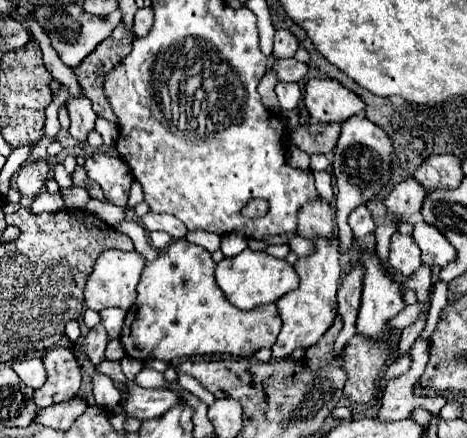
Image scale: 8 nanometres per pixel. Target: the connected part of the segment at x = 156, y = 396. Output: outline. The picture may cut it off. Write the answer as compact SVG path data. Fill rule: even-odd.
M127 380L127 398L123 400L123 412L125 416L137 418L137 420L147 420L147 418L157 418L165 410L169 410L173 404L181 402L181 396L171 390L149 390L141 388L133 380Z

